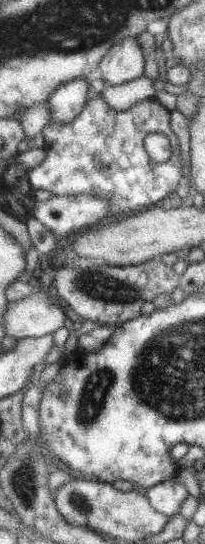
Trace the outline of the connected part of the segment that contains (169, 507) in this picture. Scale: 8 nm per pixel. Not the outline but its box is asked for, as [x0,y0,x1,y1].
[144,475,188,518]

